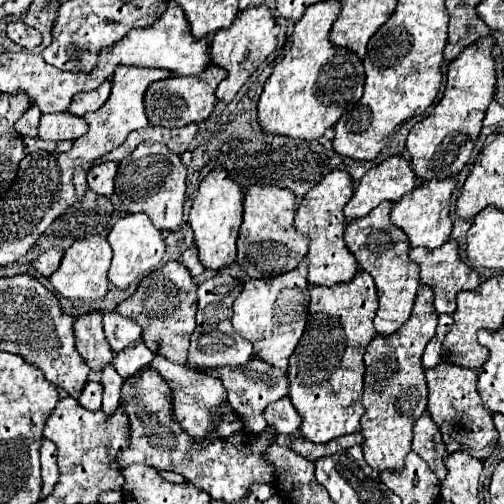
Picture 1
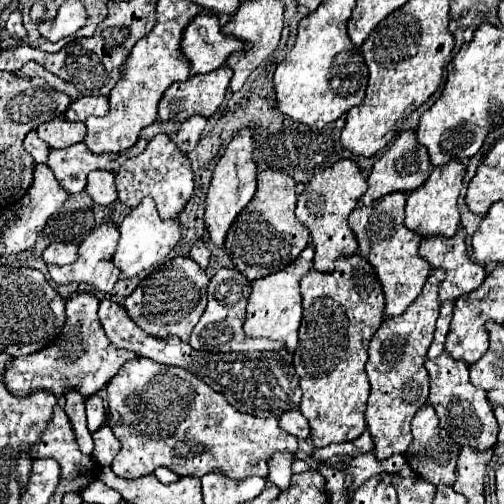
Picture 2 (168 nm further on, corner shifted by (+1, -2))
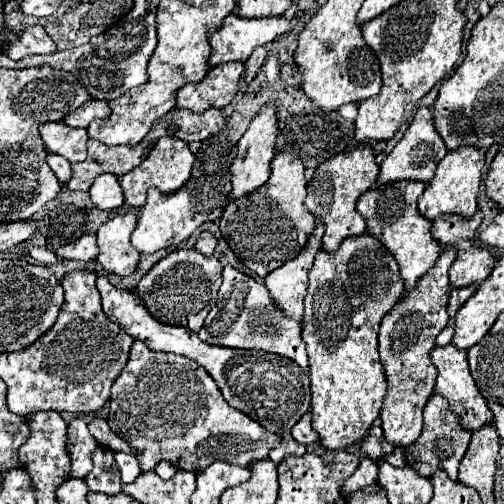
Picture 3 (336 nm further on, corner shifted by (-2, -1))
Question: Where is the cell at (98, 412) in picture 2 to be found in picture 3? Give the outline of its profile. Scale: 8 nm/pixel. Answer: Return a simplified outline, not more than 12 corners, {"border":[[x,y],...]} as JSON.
{"border":[[104,417],[88,423],[90,433],[100,445],[112,451],[132,453]]}

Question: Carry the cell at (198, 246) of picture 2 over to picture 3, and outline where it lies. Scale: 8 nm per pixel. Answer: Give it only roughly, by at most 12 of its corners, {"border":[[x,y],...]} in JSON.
{"border":[[208,231],[198,237],[194,249],[212,255],[216,237]]}

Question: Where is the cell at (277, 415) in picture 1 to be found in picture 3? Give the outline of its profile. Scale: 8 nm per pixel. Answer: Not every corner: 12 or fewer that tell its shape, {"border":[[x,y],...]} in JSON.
{"border":[[304,413],[292,427],[292,437],[310,445],[318,441],[318,433],[310,425],[312,415]]}

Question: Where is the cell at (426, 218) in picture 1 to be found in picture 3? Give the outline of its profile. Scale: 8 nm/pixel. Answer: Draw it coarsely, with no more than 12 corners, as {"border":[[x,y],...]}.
{"border":[[448,151],[418,199],[430,221],[472,217],[484,151]]}

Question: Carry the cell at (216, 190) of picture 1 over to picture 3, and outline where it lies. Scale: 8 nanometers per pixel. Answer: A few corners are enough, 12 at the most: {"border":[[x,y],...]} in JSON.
{"border":[[266,105],[238,141],[230,201],[262,187],[276,155],[276,107]]}

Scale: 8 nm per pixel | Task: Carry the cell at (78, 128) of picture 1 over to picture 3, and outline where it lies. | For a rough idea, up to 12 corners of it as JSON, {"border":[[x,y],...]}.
{"border":[[44,123],[48,151],[70,163],[86,159],[86,129]]}

